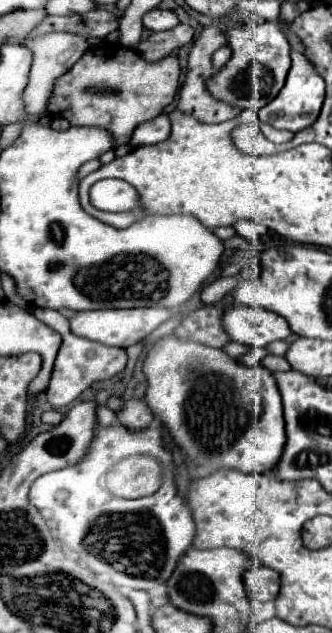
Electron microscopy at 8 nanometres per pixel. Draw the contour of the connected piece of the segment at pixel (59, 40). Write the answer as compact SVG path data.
M45 34L41 38L35 38L27 44L33 50L33 66L29 72L29 84L23 90L23 104L25 104L25 112L31 110L39 110L43 108L43 104L47 102L47 94L53 92L53 84L55 80L65 74L89 48L87 40L77 36L77 34Z

